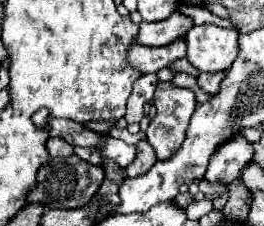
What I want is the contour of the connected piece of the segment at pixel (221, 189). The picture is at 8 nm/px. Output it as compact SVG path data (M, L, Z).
M205 177L199 179L199 191L213 201L213 209L223 209L227 203L227 187L223 183L211 183Z

